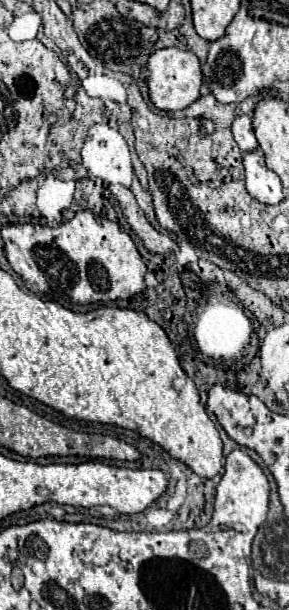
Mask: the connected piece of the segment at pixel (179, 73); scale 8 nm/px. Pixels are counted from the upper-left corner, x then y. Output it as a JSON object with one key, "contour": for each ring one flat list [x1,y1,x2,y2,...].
{"contour":[[162,48,162,50,154,52,148,60,148,72,150,72,150,76,148,76,150,100,156,104,158,110,166,110,166,112,184,110,186,106,190,106,192,102,196,102,200,98,202,68,200,68,200,60,190,50]]}

